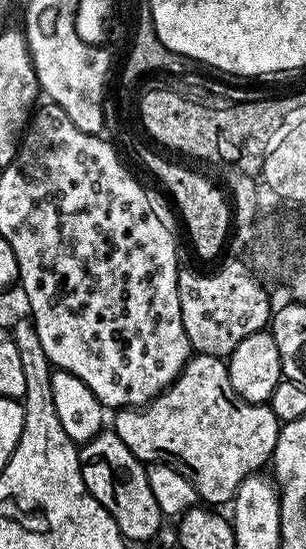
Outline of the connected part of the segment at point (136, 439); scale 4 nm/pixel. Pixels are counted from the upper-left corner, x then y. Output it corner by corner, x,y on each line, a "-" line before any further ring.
205,353
189,357
176,380
147,405
119,410
115,417
114,432
122,443
126,443
126,447
130,447
130,451
134,451
137,459
174,467
174,471
186,475
186,479
194,483
197,498
212,507
227,506
239,484
271,462
282,424
274,415
271,404
247,402
238,395
238,391
234,391
234,383
230,383
227,364
221,358

